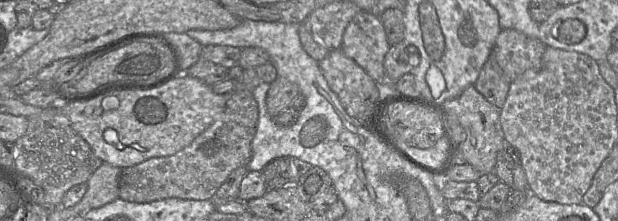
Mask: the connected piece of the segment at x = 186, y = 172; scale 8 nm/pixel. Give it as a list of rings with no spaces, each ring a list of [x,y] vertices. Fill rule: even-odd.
[[[236,85],[226,102],[225,108],[213,123],[198,135],[190,145],[171,156],[149,158],[134,166],[123,168],[119,177],[119,198],[148,203],[167,198],[211,200],[229,174],[241,166],[247,166],[252,155],[251,144],[258,122],[258,105],[252,92]]]

